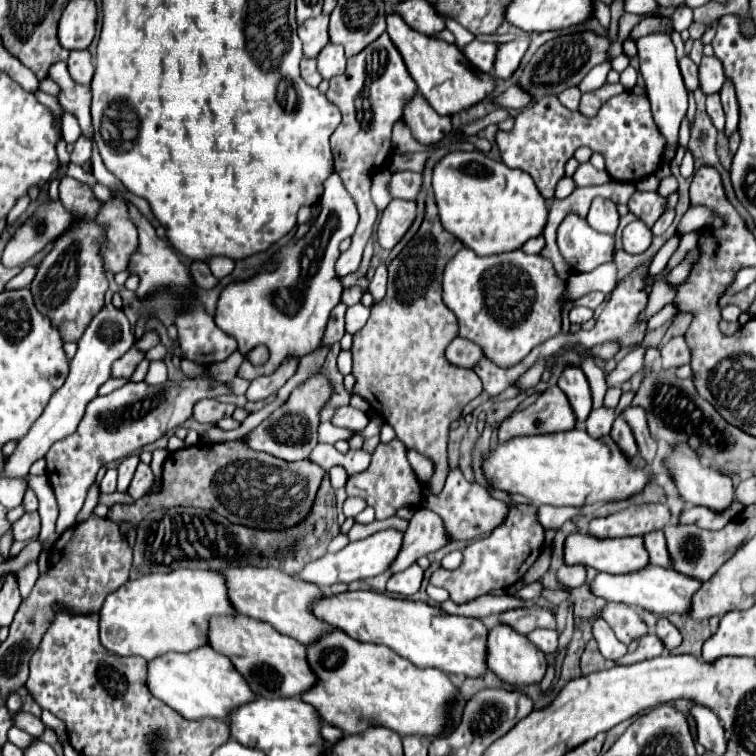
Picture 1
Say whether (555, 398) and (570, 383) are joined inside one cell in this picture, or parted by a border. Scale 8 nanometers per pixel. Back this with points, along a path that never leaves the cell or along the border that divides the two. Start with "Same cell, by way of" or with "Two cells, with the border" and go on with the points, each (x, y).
Two cells, with the border (558, 385), (564, 391), (564, 394), (566, 394), (566, 396), (568, 397), (568, 400), (572, 405), (572, 410), (576, 415), (577, 423), (579, 425)

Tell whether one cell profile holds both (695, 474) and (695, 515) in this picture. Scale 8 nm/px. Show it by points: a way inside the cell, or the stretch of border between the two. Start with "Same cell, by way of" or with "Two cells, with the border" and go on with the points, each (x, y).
Two cells, with the border (686, 506), (705, 506), (706, 508), (709, 508), (710, 510), (713, 510), (714, 512), (721, 514), (724, 513), (726, 510), (731, 509), (735, 501)

